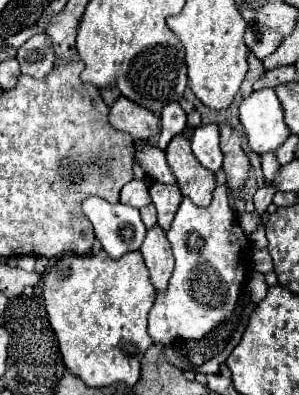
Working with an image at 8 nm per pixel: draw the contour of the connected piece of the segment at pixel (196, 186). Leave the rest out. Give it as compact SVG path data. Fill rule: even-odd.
M176 135L166 147L166 159L176 175L182 195L190 197L198 207L208 207L212 191L216 189L216 177L206 167L200 167L198 159L192 155L190 139Z

